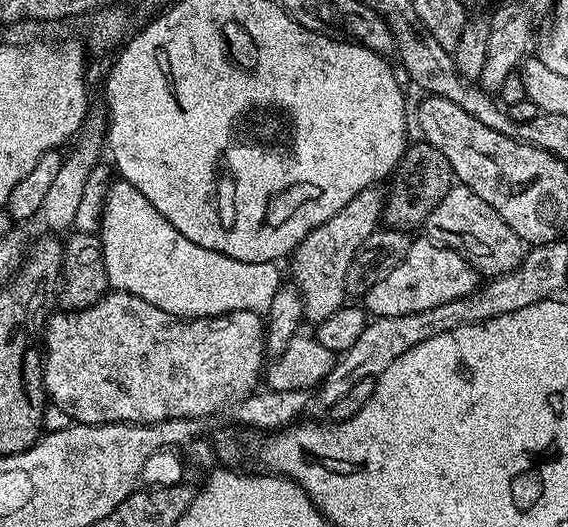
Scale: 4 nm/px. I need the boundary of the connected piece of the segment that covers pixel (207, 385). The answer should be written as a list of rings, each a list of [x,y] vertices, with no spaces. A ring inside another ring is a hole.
[[[110,292],[104,294],[95,304],[82,310],[73,308],[70,314],[53,314],[45,326],[45,390],[49,393],[48,401],[52,405],[63,408],[67,416],[82,426],[105,426],[109,422],[128,422],[130,424],[148,424],[150,422],[165,422],[168,418],[199,418],[208,419],[208,414],[217,410],[217,402],[232,404],[248,395],[249,378],[262,373],[263,362],[266,357],[265,333],[266,323],[262,315],[255,312],[240,310],[227,312],[210,318],[177,318],[174,314],[163,312],[163,308],[155,308],[155,304],[147,304],[147,300],[139,300],[139,296]]]

